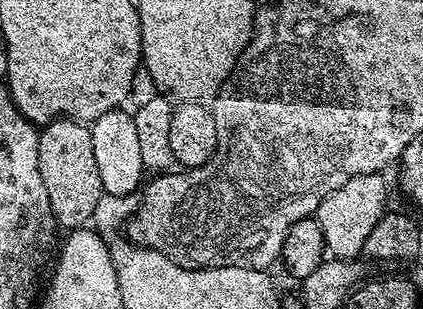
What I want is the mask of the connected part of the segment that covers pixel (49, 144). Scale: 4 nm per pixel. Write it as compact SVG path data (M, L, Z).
M64 118L45 124L38 133L38 156L40 181L44 181L44 189L48 189L48 205L52 205L55 224L65 229L85 228L93 220L96 205L100 205L104 194L89 126Z

